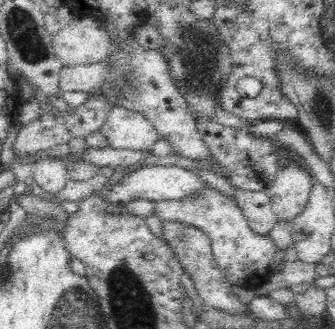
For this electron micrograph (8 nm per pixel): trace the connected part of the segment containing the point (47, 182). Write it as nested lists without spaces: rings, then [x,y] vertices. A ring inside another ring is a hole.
[[[43,157],[32,164],[32,172],[39,187],[53,196],[58,194],[69,180],[64,158]]]

